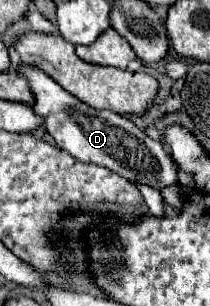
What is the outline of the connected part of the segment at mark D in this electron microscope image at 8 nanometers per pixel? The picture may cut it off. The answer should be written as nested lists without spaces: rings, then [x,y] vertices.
[[[20,64],[18,74],[28,80],[30,90],[34,94],[34,110],[46,118],[46,130],[56,140],[58,148],[70,152],[74,158],[82,162],[92,162],[98,166],[106,166],[112,172],[120,174],[130,182],[142,182],[156,190],[164,186],[178,184],[176,166],[172,158],[164,152],[162,144],[144,134],[134,122],[126,116],[120,116],[110,110],[94,110],[88,104],[80,102],[76,96],[66,92],[58,82],[54,82],[42,68],[32,64]]]

